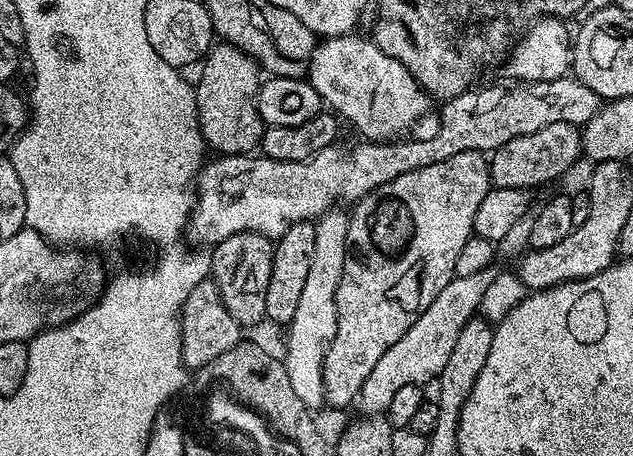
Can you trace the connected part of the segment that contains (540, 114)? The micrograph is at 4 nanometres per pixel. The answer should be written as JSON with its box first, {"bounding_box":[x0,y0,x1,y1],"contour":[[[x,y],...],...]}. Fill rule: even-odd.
{"bounding_box":[185,75,601,247],"contour":[[[571,75],[562,77],[561,79],[553,79],[552,81],[521,81],[507,84],[511,85],[487,85],[484,89],[475,87],[468,92],[457,95],[453,99],[442,102],[440,109],[443,110],[439,113],[439,133],[433,134],[432,137],[419,137],[416,141],[403,141],[407,139],[396,139],[385,142],[360,140],[358,142],[359,145],[351,146],[343,145],[344,143],[336,143],[329,147],[325,147],[325,151],[313,155],[310,161],[298,161],[297,163],[269,159],[262,155],[244,155],[242,157],[216,156],[214,158],[216,161],[208,160],[203,168],[199,170],[195,208],[192,209],[190,218],[187,222],[185,230],[186,236],[188,238],[191,236],[192,239],[196,241],[194,244],[199,247],[214,247],[221,244],[225,239],[229,239],[229,235],[237,235],[238,233],[260,233],[266,237],[278,239],[285,235],[285,231],[289,231],[289,227],[293,227],[302,221],[314,222],[316,219],[322,217],[323,214],[328,213],[330,209],[336,208],[340,203],[343,203],[339,201],[347,200],[348,203],[357,202],[365,195],[369,195],[373,192],[379,185],[389,183],[389,179],[397,179],[397,175],[405,175],[405,171],[417,171],[417,167],[429,167],[429,163],[441,163],[441,159],[449,159],[461,151],[469,151],[470,149],[494,151],[505,143],[509,143],[509,139],[517,139],[521,135],[533,135],[533,131],[541,131],[541,127],[549,127],[549,123],[569,123],[576,127],[582,127],[586,125],[587,122],[592,121],[601,108],[600,97],[593,91],[589,91],[589,87],[585,87],[585,83],[576,81],[574,76]]]}

